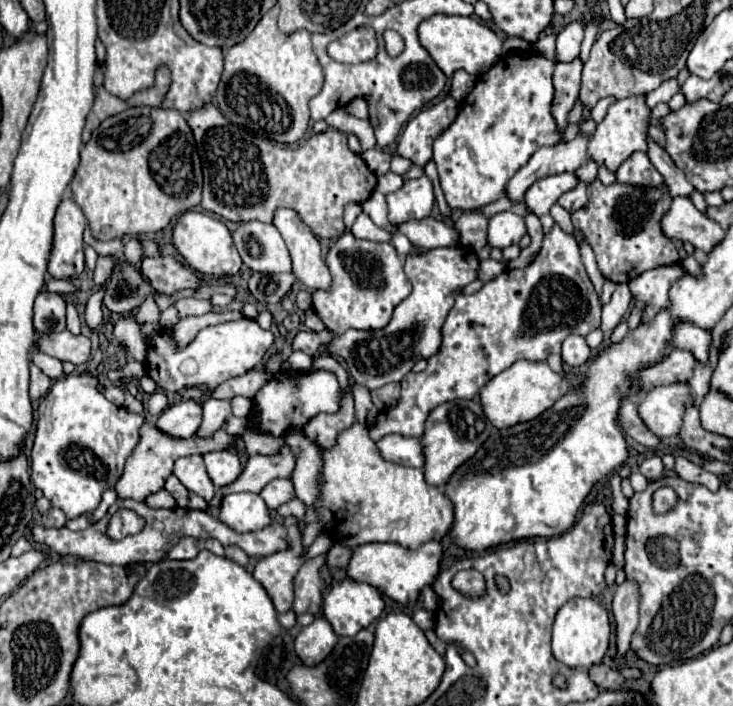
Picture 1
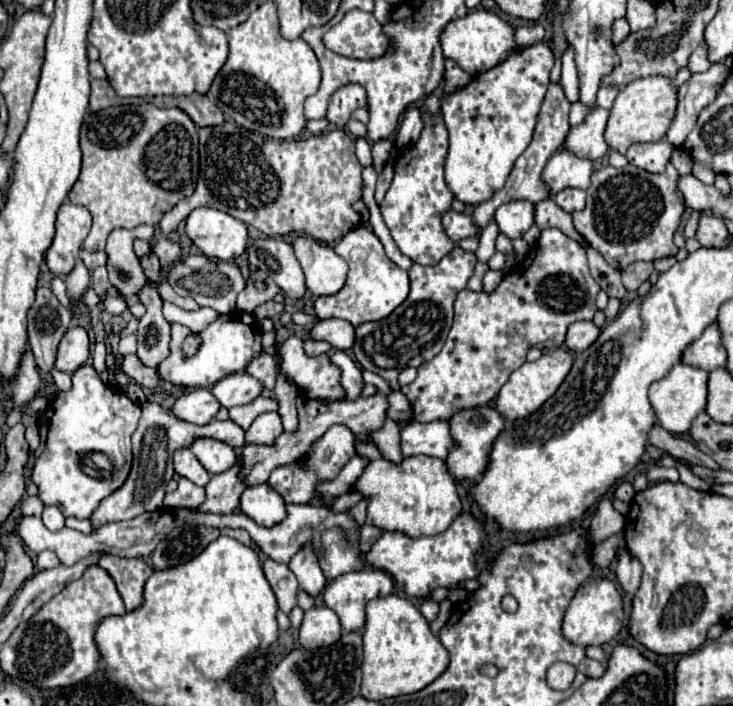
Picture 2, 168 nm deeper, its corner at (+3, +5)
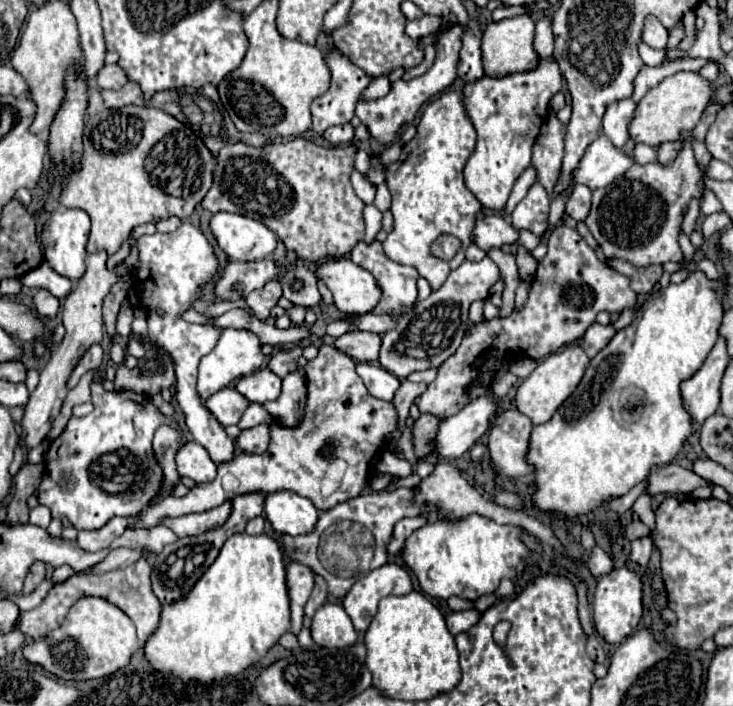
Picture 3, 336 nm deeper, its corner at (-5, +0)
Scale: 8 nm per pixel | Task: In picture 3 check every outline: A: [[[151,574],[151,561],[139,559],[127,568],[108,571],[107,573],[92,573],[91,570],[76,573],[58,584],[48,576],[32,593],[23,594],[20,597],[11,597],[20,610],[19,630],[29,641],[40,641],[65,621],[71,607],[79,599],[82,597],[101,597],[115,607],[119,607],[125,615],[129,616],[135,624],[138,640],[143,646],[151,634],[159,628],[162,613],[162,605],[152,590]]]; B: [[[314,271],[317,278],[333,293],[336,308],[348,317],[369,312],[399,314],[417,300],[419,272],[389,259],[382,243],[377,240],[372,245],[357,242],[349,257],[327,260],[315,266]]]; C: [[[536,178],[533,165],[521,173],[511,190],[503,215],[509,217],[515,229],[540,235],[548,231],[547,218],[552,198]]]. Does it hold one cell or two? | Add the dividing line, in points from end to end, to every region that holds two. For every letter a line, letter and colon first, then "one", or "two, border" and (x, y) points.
A: two, border (56, 584), (35, 608), (20, 612)
B: two, border (348, 257), (356, 264), (362, 266), (375, 279), (381, 289), (381, 295), (372, 311)
C: two, border (535, 179), (522, 198), (508, 216)

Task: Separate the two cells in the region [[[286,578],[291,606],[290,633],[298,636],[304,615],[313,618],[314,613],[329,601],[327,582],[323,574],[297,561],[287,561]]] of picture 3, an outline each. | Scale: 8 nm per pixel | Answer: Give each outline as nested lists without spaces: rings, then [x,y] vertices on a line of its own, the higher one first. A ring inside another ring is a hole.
[[[287,561],[286,578],[291,606],[290,633],[298,636],[303,626],[304,607],[313,592],[317,572],[297,561]]]
[[[317,572],[313,592],[311,592],[309,600],[307,600],[307,604],[304,607],[304,615],[313,618],[317,609],[327,601],[329,601],[327,582],[323,579],[323,574]]]

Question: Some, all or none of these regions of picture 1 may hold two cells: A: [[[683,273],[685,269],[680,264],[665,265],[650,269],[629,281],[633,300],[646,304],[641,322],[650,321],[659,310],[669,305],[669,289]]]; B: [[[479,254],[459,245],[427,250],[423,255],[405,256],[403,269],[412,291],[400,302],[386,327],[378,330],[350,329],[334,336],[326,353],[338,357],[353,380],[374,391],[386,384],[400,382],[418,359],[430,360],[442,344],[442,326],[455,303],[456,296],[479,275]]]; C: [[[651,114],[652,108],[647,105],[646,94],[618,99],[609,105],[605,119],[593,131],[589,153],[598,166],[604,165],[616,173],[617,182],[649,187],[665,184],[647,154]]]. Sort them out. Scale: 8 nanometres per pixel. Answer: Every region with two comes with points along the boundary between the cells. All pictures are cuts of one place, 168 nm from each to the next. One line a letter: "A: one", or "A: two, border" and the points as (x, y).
A: one
B: one
C: two, border (646, 152), (640, 150), (632, 152), (615, 172)

